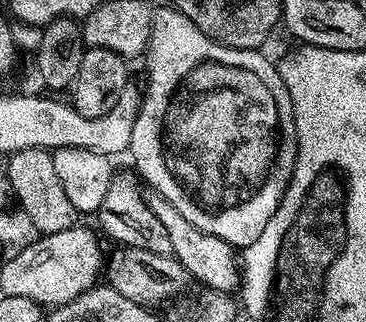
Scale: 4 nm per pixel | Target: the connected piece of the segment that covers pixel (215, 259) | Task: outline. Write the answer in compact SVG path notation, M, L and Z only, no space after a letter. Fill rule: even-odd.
M149 187L143 188L142 198L144 203L148 203L152 215L156 215L160 223L164 223L164 231L168 231L168 240L172 243L173 257L186 268L187 274L193 280L195 277L199 281L199 286L213 287L219 291L234 291L239 288L240 261L239 258L238 261L234 258L235 246L188 223L188 219L184 219L184 215L180 215L180 211L176 211L176 207L172 207L172 203L168 203L164 195L160 195L160 191Z

